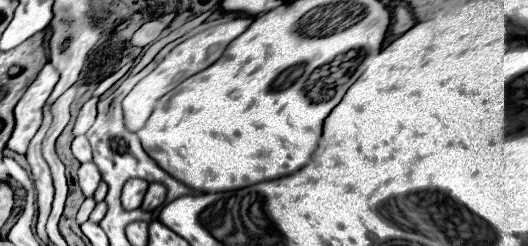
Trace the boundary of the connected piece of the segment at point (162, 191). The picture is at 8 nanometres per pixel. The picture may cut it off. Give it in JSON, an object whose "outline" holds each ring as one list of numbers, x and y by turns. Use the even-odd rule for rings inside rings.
{"outline":[[153,182,153,184,149,184,149,190,145,194,145,200,143,200,141,208,147,210,147,212,153,212,159,206,163,206,165,196,167,196,167,188,163,184,159,184,159,182]]}

